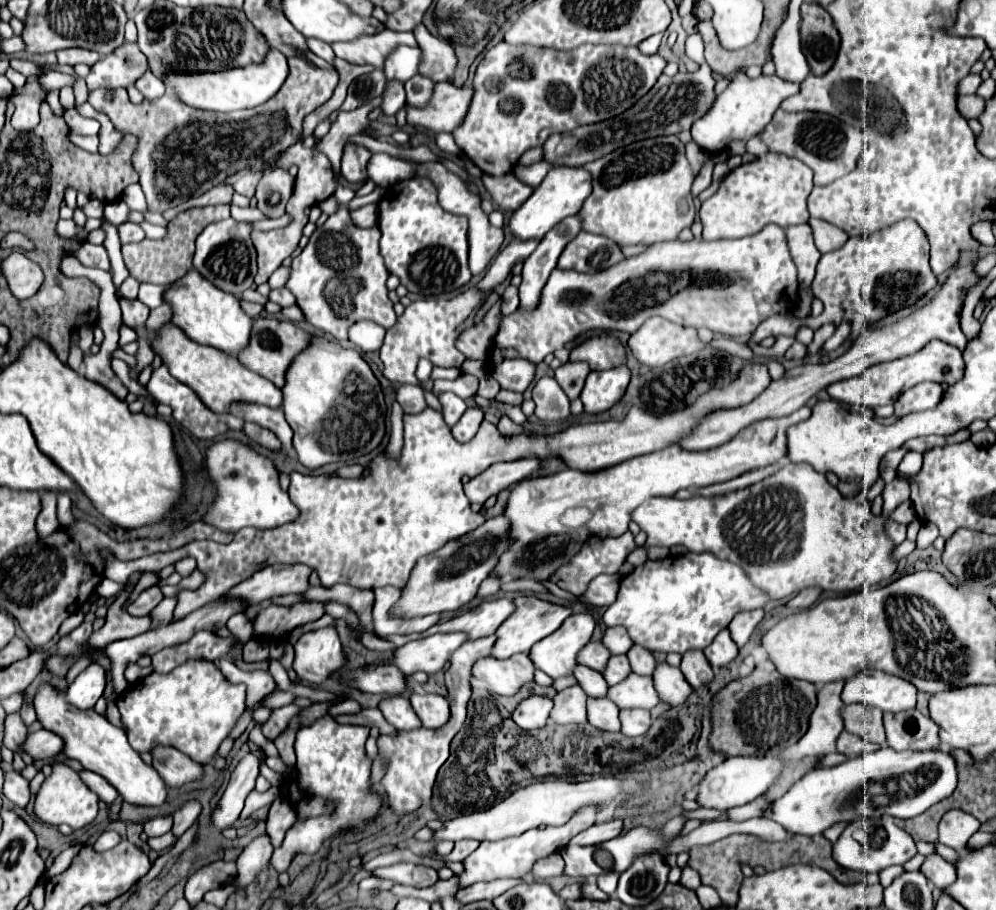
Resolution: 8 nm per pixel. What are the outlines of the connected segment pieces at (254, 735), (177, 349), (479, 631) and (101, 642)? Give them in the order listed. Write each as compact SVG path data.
M257 723L253 730L249 734L249 740L256 743L257 745L261 746L264 749L264 752L267 756L279 756L278 755L268 755L268 751L266 751L266 747L272 743L268 739L266 739L261 731L262 723Z
M164 323L156 331L156 335L150 339L150 347L156 355L160 355L162 363L168 365L170 375L194 389L196 395L216 413L226 413L232 401L250 401L268 407L282 407L282 391L276 385L246 369L236 357L230 357L228 353L222 353L210 345L206 347L188 339L172 323Z
M510 597L486 599L478 607L466 611L464 615L434 625L434 631L442 631L442 633L462 631L468 635L468 639L488 637L488 635L496 633L496 629L506 621L506 617L512 611L514 611L514 605L512 605Z
M136 571L132 575L132 581L128 581L128 587L116 597L116 601L108 607L108 617L102 629L94 631L90 637L90 643L96 647L104 647L112 641L136 637L140 633L146 633L150 627L150 617L132 617L128 611L124 611L124 601L130 597L134 585L138 583L140 573Z

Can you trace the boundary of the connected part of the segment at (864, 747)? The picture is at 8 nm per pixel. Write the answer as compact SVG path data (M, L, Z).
M842 731L842 737L838 737L838 745L836 745L836 751L844 753L848 757L856 757L856 755L862 755L862 753L872 753L876 749L880 749L880 745L872 745L868 741L862 741L860 737L854 737L852 733L846 733L846 731Z

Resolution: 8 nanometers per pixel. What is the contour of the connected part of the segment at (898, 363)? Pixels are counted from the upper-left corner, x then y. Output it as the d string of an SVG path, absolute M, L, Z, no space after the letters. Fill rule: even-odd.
M930 341L926 343L918 353L906 355L902 359L894 359L890 363L878 363L870 369L866 369L858 377L850 377L844 381L836 381L834 385L828 385L826 391L832 399L848 403L848 405L890 405L898 399L900 393L910 389L912 385L918 385L922 381L934 381L934 383L956 383L964 377L964 359L962 351L954 349L954 345L946 345L942 341Z

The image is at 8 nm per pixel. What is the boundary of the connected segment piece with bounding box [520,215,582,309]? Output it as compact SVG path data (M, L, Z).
M572 215L560 221L546 237L540 241L538 249L530 259L524 261L522 269L522 285L520 285L520 305L524 309L534 309L540 301L540 291L548 281L548 275L558 263L558 257L566 243L580 233L580 217Z

